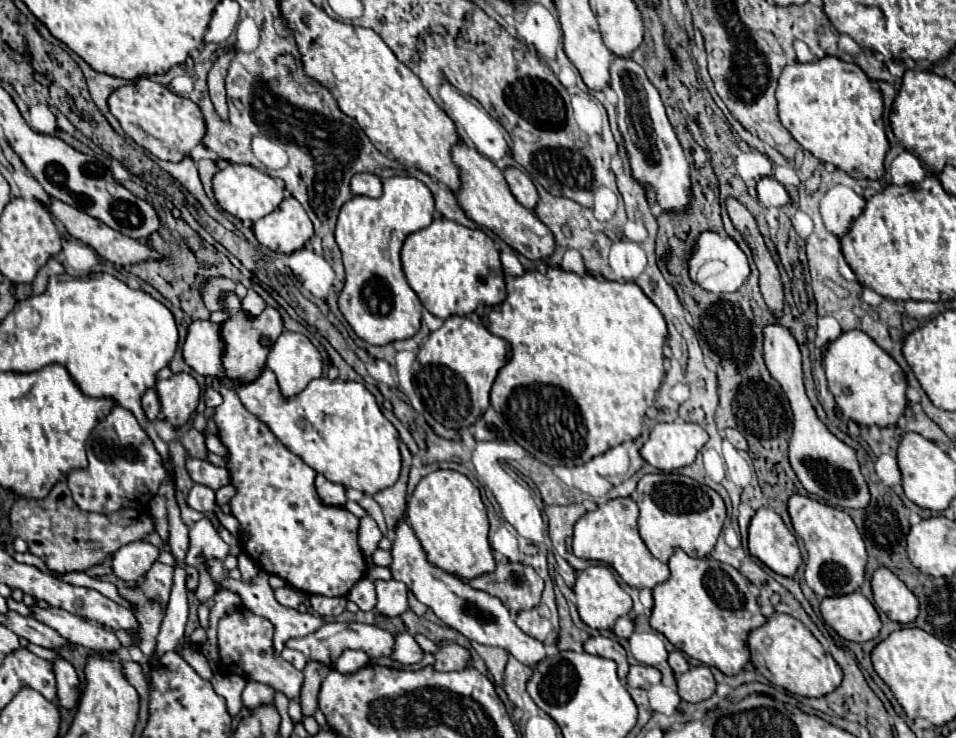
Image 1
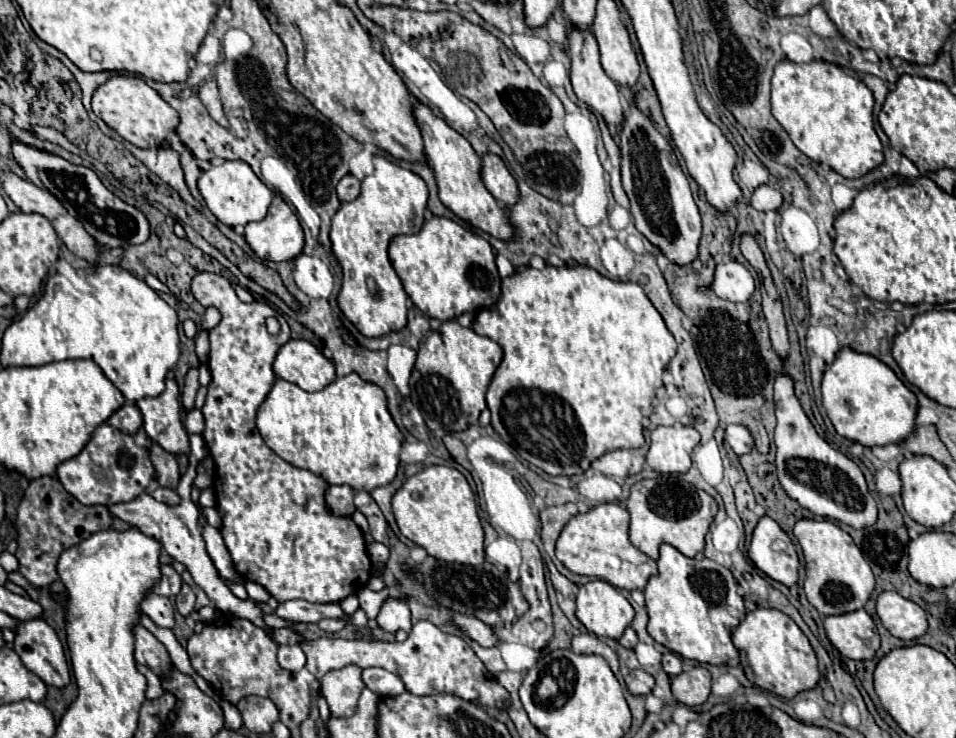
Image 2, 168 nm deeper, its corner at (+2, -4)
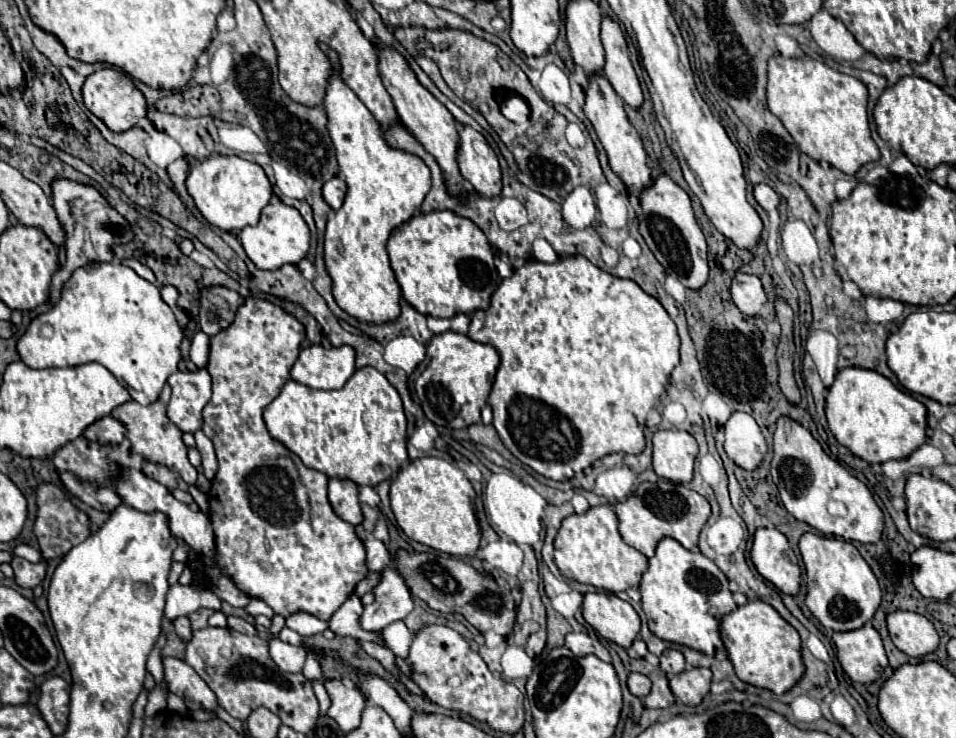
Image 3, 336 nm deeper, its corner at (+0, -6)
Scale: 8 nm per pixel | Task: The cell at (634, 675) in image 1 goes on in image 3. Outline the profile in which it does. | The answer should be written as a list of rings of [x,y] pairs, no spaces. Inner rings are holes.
[[[630,673],[628,675],[628,689],[630,689],[630,693],[632,695],[636,695],[636,697],[646,697],[648,693],[650,693],[650,681],[648,681],[648,677],[646,675],[642,675],[642,673]]]

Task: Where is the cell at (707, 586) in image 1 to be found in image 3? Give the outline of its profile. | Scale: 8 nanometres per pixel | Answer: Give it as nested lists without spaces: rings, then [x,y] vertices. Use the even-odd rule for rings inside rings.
[[[666,537],[658,543],[654,557],[648,559],[648,571],[640,579],[640,595],[642,595],[642,611],[648,619],[648,627],[656,637],[678,645],[688,645],[706,655],[714,655],[716,649],[724,647],[720,639],[720,619],[732,609],[736,609],[736,603],[728,589],[726,575],[718,569],[718,565],[712,559],[704,557],[698,551],[688,551],[676,539]]]

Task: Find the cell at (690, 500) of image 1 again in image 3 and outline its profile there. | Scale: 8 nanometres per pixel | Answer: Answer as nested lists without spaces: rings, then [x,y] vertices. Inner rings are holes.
[[[658,479],[656,483],[642,483],[632,493],[632,497],[616,503],[614,511],[618,515],[618,531],[622,539],[646,557],[654,555],[658,541],[664,537],[672,537],[682,547],[694,549],[698,545],[700,529],[710,517],[710,505],[700,493],[688,489],[682,483],[672,483],[666,479]]]

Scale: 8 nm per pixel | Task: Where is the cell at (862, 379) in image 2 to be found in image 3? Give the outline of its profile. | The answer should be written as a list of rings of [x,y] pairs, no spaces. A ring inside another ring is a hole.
[[[846,367],[836,375],[826,397],[826,417],[838,443],[868,463],[906,459],[926,443],[926,407],[868,369]]]

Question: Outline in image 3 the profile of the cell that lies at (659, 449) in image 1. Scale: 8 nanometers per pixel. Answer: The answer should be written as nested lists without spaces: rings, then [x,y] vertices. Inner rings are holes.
[[[678,429],[654,433],[654,471],[658,477],[674,483],[690,483],[694,459],[698,455],[696,439]]]

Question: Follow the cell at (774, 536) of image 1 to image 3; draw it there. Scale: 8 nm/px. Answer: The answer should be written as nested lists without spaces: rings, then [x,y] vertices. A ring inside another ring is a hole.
[[[760,527],[754,533],[750,559],[756,571],[784,595],[796,595],[800,589],[798,559],[788,539],[774,527]]]

